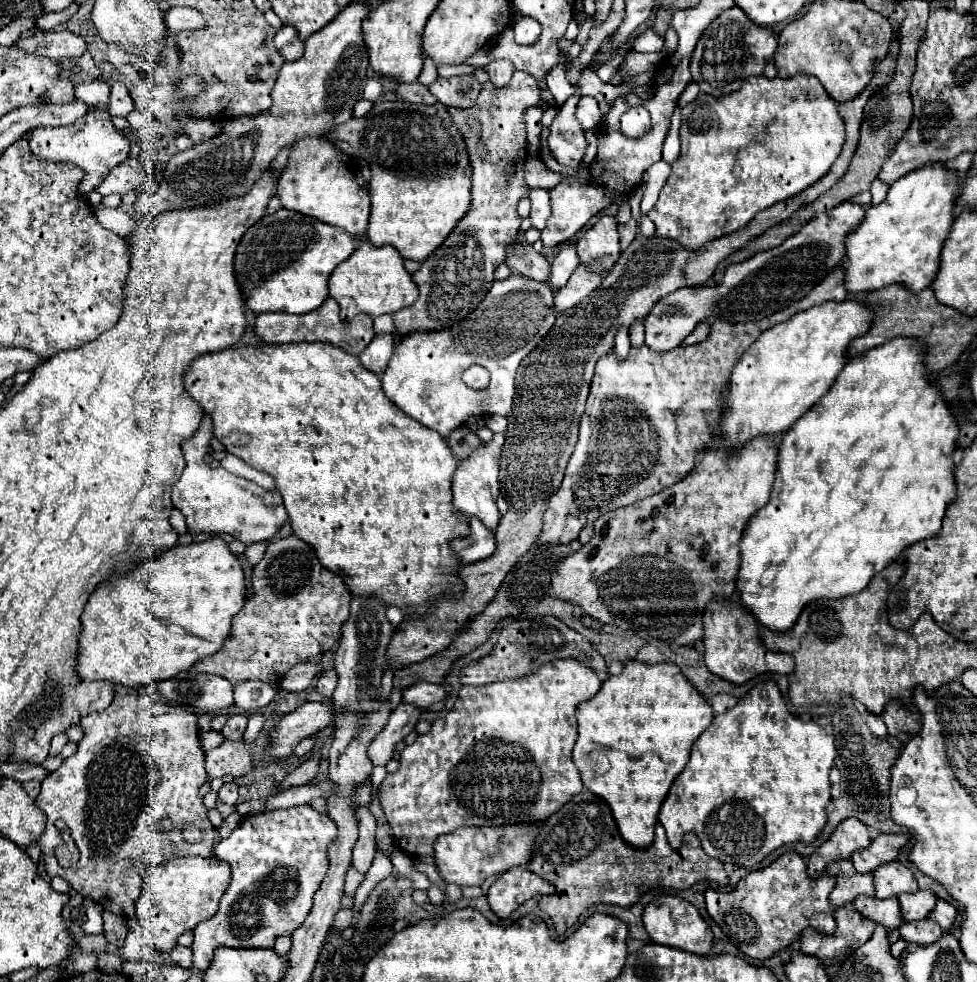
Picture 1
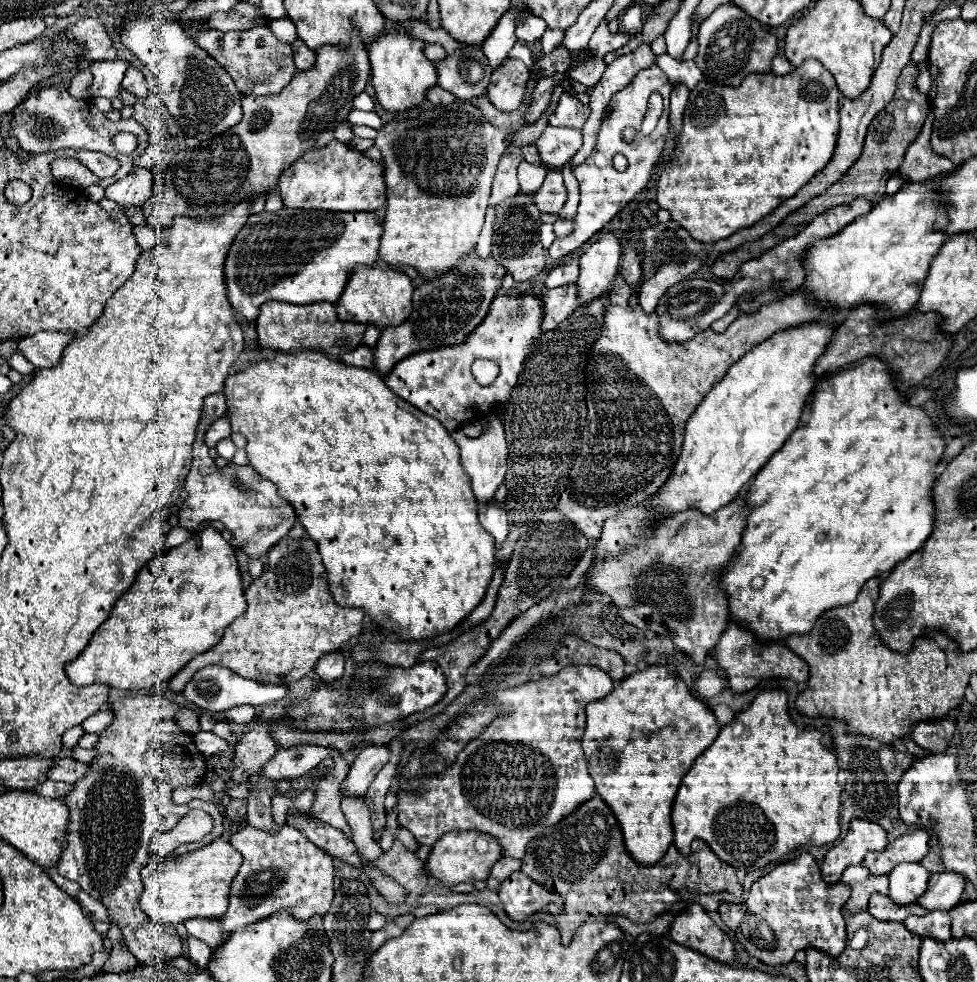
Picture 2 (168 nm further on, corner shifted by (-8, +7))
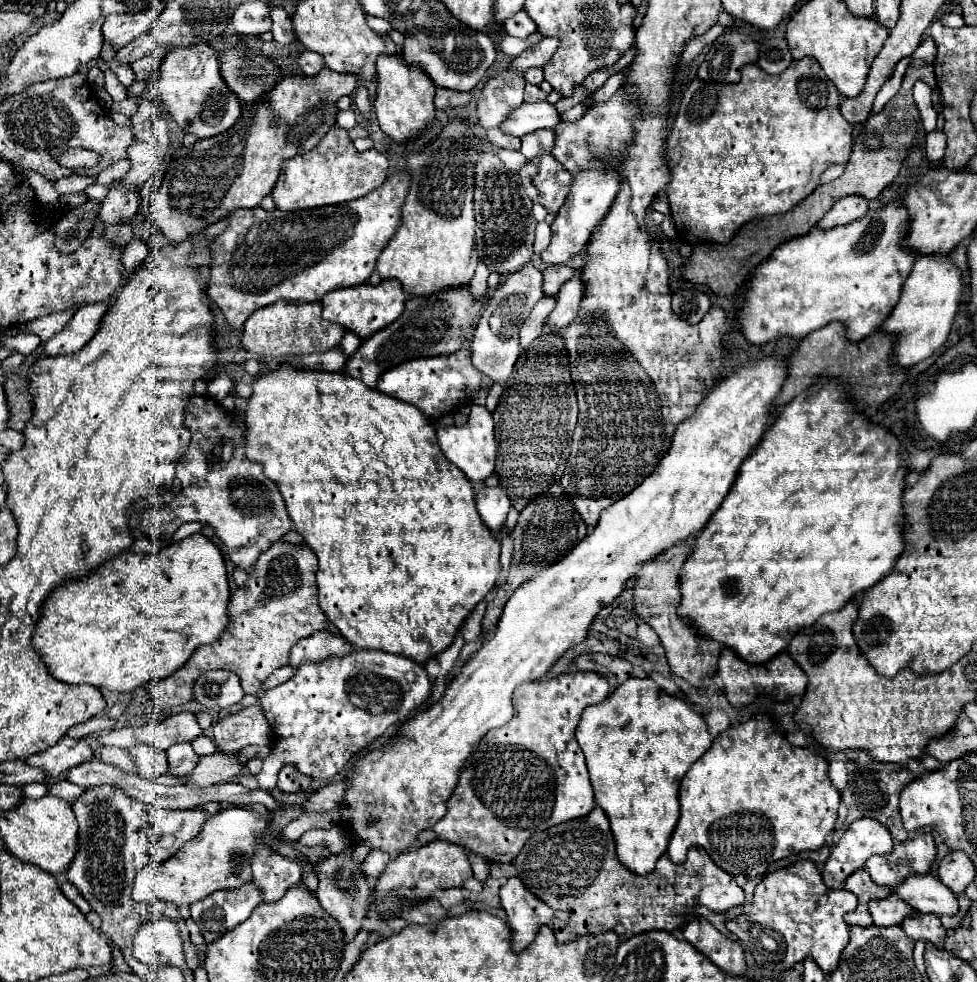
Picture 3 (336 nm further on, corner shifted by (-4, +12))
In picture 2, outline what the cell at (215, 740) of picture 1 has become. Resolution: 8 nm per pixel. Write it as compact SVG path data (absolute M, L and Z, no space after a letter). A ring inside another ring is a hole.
M200 731L200 733L194 735L194 745L198 745L196 749L204 757L212 757L212 755L222 755L224 757L230 751L230 745L222 737L218 737L214 733L206 733L206 731Z

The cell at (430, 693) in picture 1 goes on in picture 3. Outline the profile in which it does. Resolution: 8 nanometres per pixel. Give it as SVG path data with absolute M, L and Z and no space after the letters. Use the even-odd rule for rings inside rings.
M354 650L350 652L350 656L342 658L332 656L322 662L302 662L298 672L290 680L266 690L260 700L260 706L274 734L278 736L278 740L272 744L272 754L264 758L264 766L256 776L260 788L274 790L278 772L286 764L298 766L300 772L312 778L332 780L336 774L344 770L352 754L380 738L390 726L404 722L410 716L410 712L416 710L430 696L430 692L432 680L422 664L384 650Z

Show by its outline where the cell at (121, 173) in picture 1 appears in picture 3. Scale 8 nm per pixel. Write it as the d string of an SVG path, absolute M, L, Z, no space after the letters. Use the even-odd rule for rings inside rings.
M122 180L114 182L102 200L100 218L104 224L114 224L118 220L130 220L140 208L140 194L138 192L126 192L122 188Z

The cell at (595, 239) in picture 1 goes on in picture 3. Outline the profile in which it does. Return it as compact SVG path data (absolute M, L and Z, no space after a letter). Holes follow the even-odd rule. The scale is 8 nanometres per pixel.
M576 270L576 274L566 284L562 284L562 288L558 292L556 308L550 312L550 316L546 320L548 330L552 330L552 332L562 330L574 322L584 292L586 292L586 282L582 280L582 272Z

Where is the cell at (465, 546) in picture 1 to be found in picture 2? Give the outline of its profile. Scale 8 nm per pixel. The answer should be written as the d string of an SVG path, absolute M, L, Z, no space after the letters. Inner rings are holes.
M486 503L486 505L480 505L478 517L480 517L480 525L496 539L498 545L502 545L502 541L508 535L506 511L494 503Z

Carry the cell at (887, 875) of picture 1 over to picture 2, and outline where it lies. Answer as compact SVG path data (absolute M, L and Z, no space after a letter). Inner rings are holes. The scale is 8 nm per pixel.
M920 863L896 865L890 873L890 897L898 905L912 905L924 895L930 873Z

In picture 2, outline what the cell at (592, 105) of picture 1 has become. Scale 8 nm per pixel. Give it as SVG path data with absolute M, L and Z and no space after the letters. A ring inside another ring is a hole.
M562 95L560 105L556 107L556 111L548 117L548 125L552 127L572 127L572 129L582 129L586 119L590 115L590 107L584 105L580 99L570 97L570 95Z

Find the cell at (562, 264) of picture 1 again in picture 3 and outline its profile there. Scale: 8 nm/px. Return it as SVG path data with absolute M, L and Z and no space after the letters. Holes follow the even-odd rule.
M562 264L562 266L548 266L548 268L544 268L542 274L544 274L544 294L546 296L556 296L560 286L566 280L572 278L574 268L566 266L566 264Z

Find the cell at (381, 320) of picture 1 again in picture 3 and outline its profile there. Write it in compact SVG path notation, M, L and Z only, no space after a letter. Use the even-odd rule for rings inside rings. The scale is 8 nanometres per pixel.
M346 332L346 336L342 338L342 342L340 342L340 348L346 352L346 354L352 354L358 346L360 346L360 338L358 336L354 336L354 332Z

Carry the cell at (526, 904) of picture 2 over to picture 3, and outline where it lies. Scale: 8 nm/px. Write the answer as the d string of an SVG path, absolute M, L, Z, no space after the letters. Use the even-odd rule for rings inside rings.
M518 878L506 880L500 888L500 898L512 928L514 952L524 950L534 940L534 932L538 932L540 926L552 924L552 920L560 916L556 910L550 910L548 904L542 904L538 896L534 898L534 894Z

